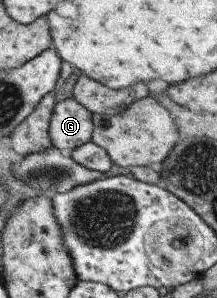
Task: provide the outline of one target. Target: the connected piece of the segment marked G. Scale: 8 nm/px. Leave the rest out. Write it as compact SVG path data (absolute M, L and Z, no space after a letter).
M73 98L55 103L48 123L48 139L62 153L70 153L76 147L90 142L92 114Z

